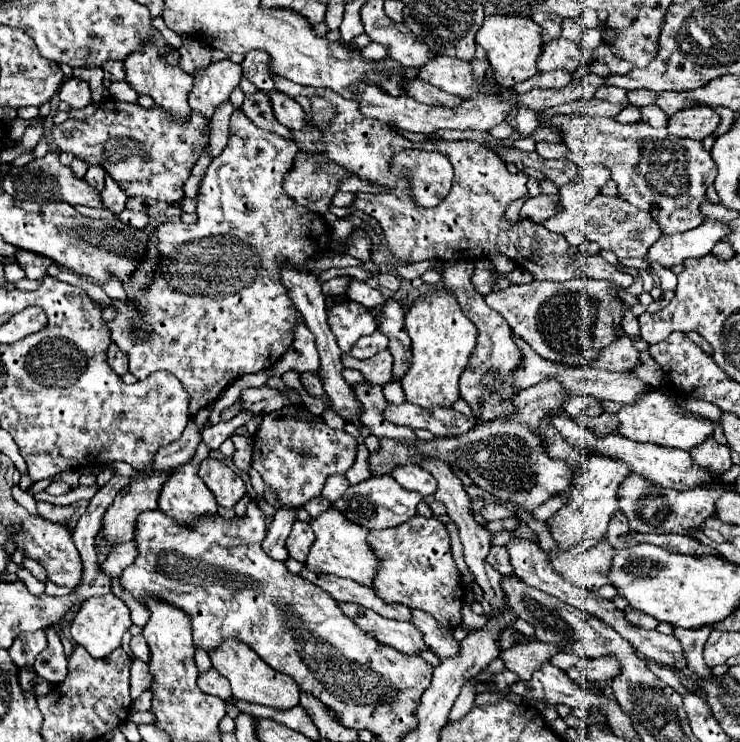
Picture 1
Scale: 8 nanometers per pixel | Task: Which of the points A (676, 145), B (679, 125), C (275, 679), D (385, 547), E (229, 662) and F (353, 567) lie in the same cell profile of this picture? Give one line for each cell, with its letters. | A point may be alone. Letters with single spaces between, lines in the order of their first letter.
A
B
C E
D
F

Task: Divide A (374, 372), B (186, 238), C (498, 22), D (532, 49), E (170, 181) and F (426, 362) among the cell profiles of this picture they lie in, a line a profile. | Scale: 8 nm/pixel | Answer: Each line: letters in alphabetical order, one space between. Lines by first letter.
A
B
C D
E
F

